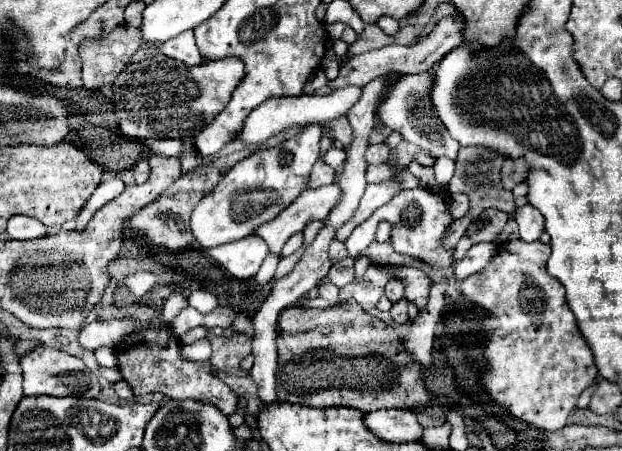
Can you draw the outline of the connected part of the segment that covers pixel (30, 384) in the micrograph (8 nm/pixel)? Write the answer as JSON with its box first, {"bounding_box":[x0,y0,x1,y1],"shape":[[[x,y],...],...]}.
{"bounding_box":[20,345,101,399],"shape":[[[41,345],[33,353],[20,357],[20,365],[23,374],[24,395],[55,395],[55,397],[85,397],[95,399],[101,393],[99,379],[87,369],[87,365],[69,353],[63,353],[59,349]]]}

